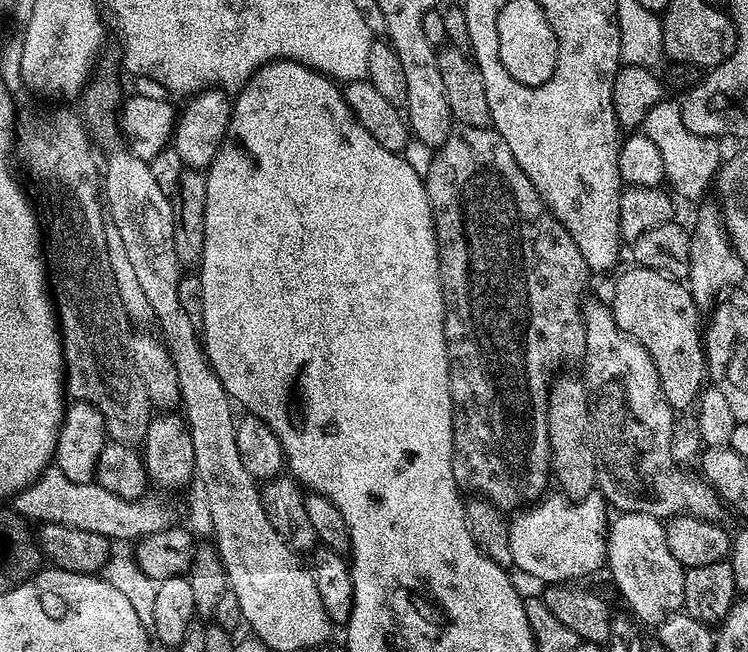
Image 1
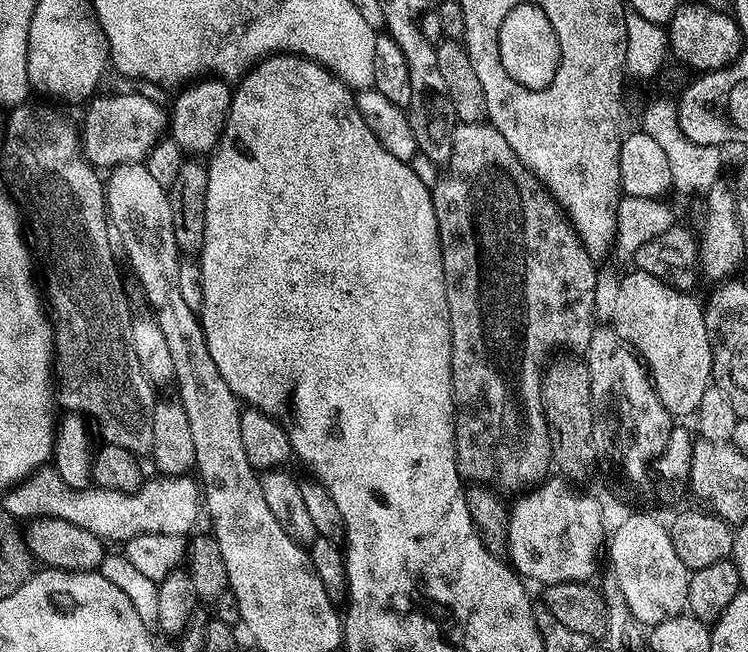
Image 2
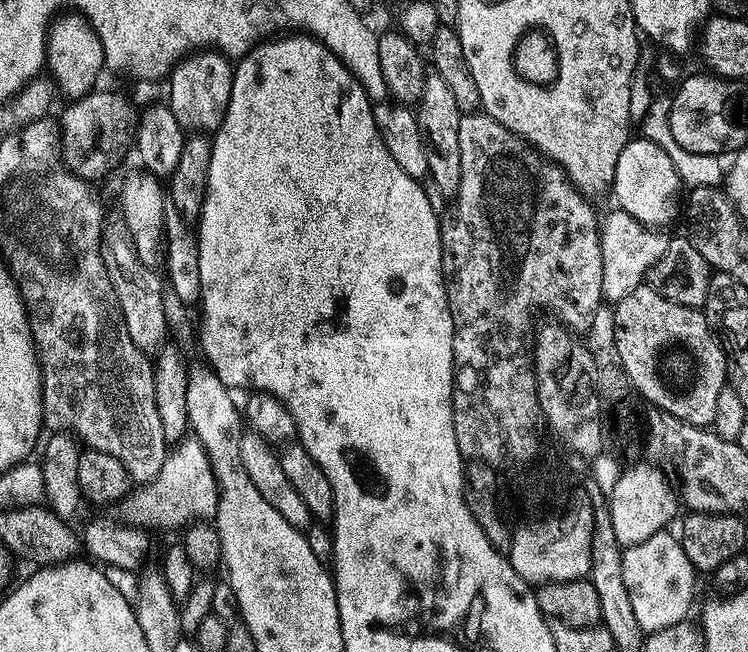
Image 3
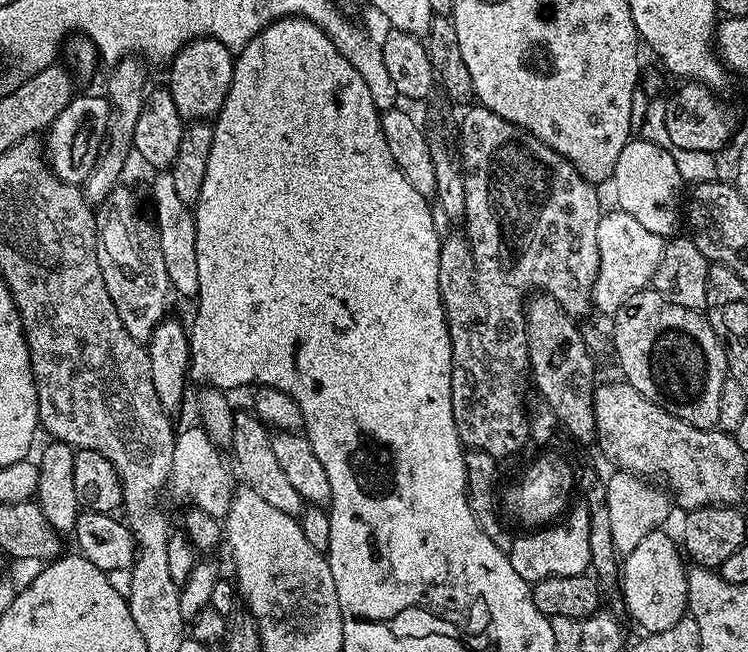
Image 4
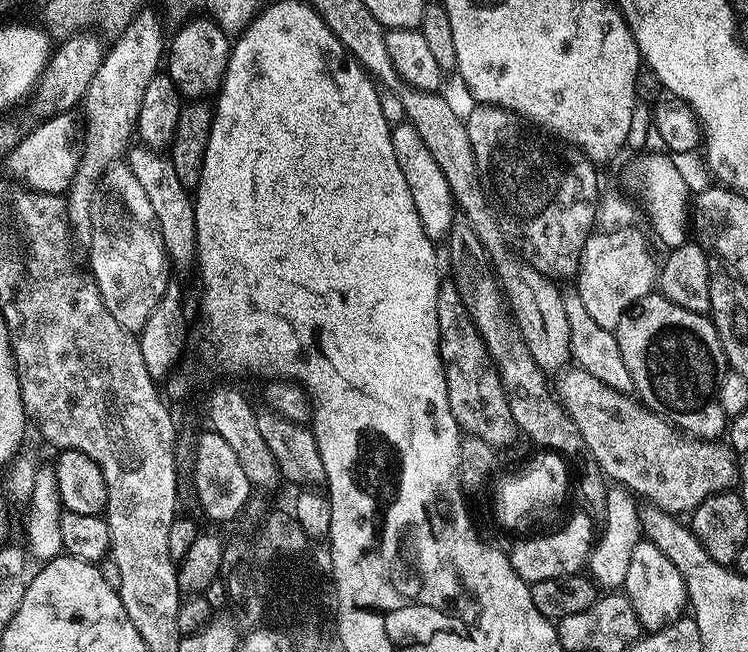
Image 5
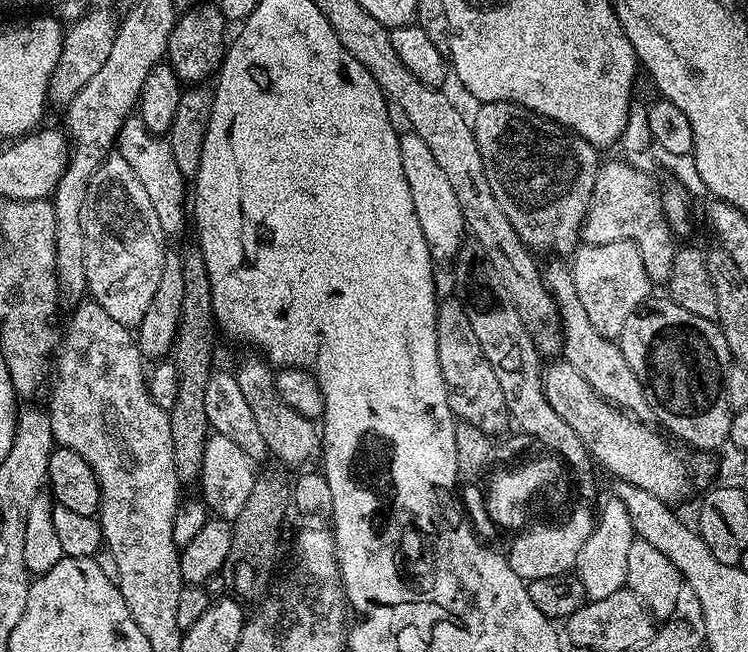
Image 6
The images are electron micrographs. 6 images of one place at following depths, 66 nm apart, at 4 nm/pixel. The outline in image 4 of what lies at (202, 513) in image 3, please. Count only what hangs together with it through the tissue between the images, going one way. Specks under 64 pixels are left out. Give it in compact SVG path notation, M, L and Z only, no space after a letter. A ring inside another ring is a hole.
M195 426L195 427L196 428L188 428L185 430L184 433L181 434L181 436L179 433L179 435L175 437L176 445L174 446L174 454L172 455L172 469L170 470L170 474L168 475L167 487L169 489L172 488L173 494L176 495L178 499L185 500L184 502L185 505L197 508L198 510L204 510L206 514L210 514L217 518L222 518L225 515L225 513L228 512L228 507L230 506L230 502L232 501L232 493L234 491L234 483L232 484L233 473L230 471L230 468L229 468L230 473L228 473L228 468L226 465L224 465L224 456L222 453L220 453L223 451L221 451L218 445L215 444L213 440L209 438L207 432L204 431L203 427L200 426Z

